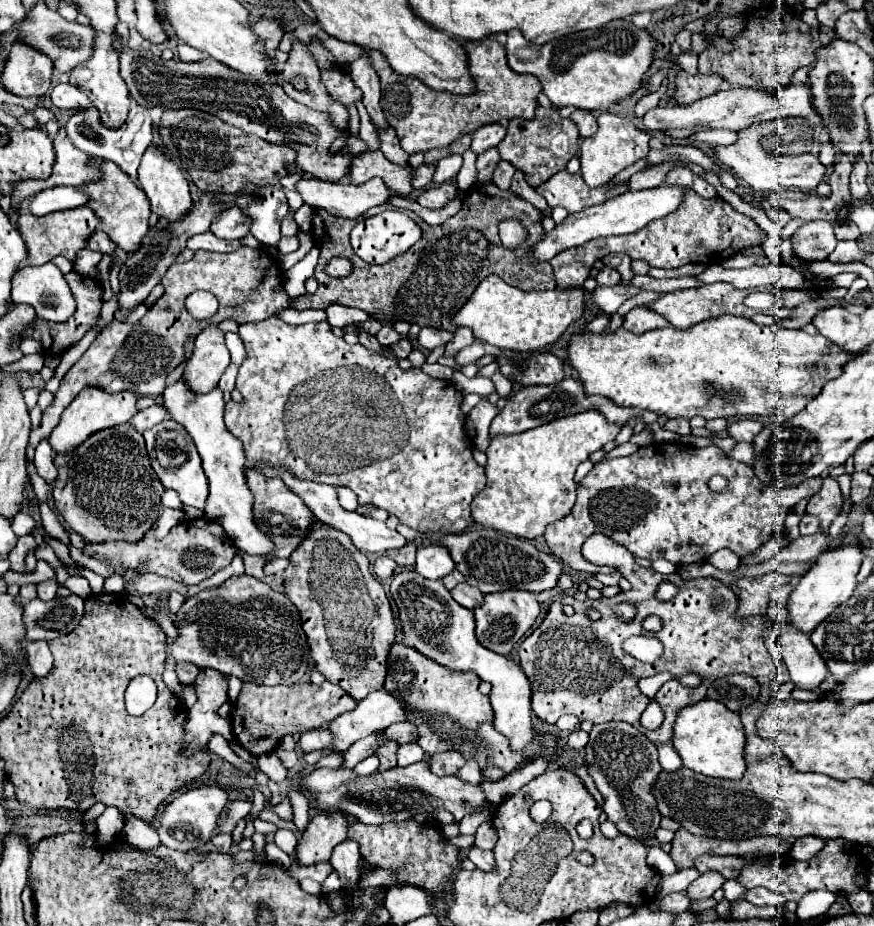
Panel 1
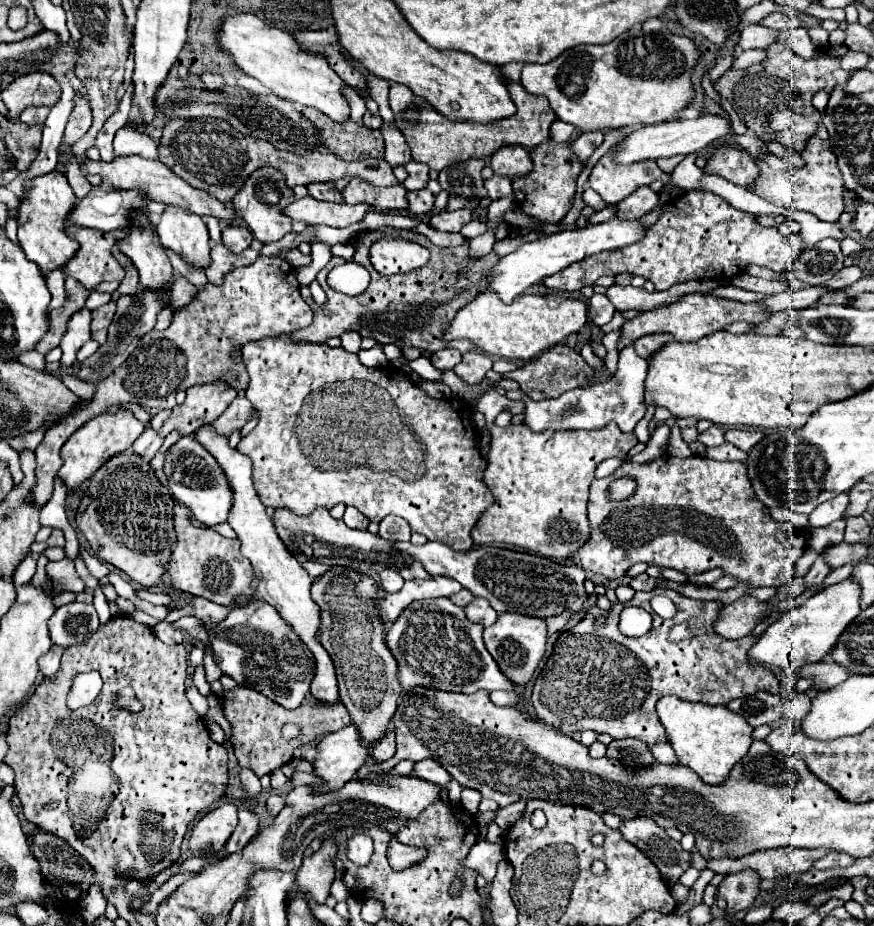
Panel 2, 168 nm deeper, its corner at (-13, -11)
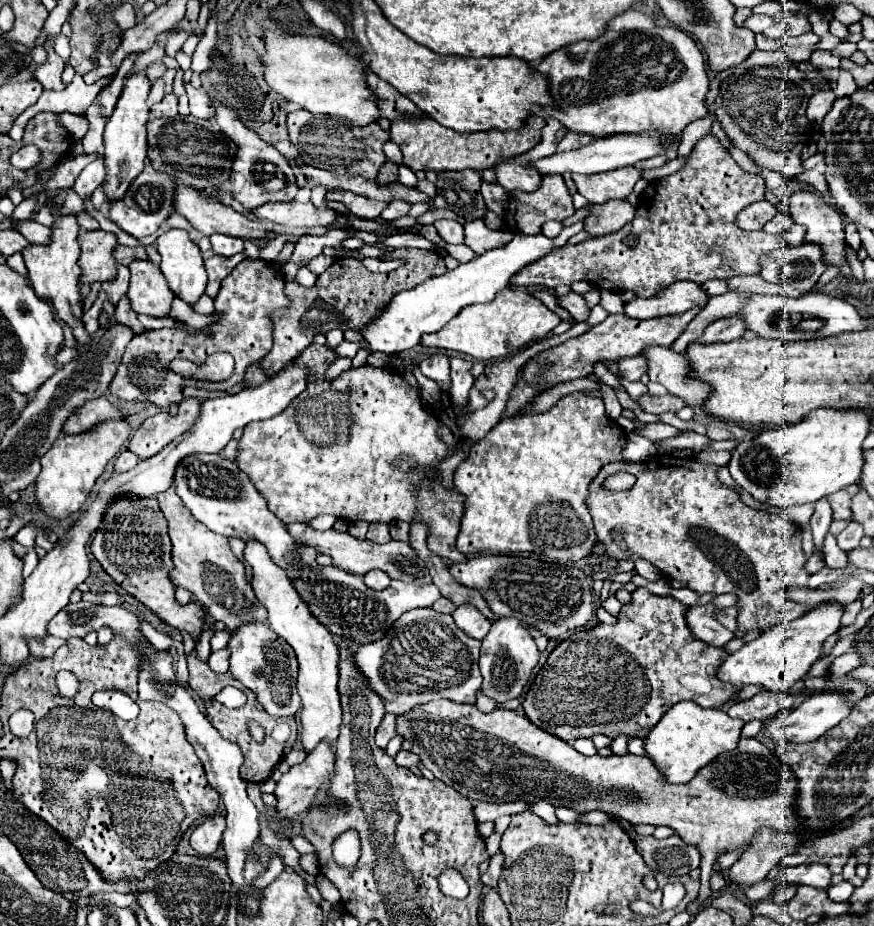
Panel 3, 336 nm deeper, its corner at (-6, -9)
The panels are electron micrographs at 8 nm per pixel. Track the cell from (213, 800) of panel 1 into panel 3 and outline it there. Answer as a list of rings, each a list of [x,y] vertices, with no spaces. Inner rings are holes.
[[[211,816],[193,830],[189,844],[199,856],[211,856],[211,854],[215,854],[215,850],[221,844],[223,830],[225,830],[225,818]]]

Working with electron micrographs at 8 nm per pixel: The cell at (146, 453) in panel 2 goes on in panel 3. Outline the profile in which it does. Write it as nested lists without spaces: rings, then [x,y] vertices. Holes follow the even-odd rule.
[[[123,450],[123,452],[119,454],[119,458],[115,460],[113,470],[115,470],[115,472],[129,472],[131,468],[135,468],[135,466],[137,466],[137,462],[139,462],[139,458],[135,458],[135,454],[133,454],[133,452]]]

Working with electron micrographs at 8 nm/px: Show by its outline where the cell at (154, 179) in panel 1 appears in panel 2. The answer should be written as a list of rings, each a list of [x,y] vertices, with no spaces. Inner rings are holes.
[[[166,206],[156,224],[160,244],[184,256],[190,264],[206,268],[210,264],[208,228],[198,214],[180,210],[180,206]]]

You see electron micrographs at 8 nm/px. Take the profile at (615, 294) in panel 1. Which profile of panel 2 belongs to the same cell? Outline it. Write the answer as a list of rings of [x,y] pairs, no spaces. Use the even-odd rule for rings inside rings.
[[[594,294],[588,300],[588,316],[598,326],[608,324],[612,320],[614,312],[616,312],[616,308],[612,306],[612,302],[608,302],[608,298],[604,294]]]

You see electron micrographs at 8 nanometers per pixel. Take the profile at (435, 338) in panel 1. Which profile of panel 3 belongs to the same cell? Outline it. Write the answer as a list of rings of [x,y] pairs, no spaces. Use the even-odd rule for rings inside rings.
[[[431,356],[431,358],[425,358],[421,364],[419,364],[421,372],[435,380],[437,386],[439,386],[439,392],[441,394],[447,394],[451,390],[451,378],[449,378],[449,358],[447,356]]]

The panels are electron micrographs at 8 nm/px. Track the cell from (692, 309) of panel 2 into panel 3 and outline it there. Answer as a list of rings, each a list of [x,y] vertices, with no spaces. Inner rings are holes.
[[[693,308],[685,314],[675,314],[675,316],[665,316],[665,318],[653,318],[653,320],[635,320],[635,318],[629,318],[625,314],[609,314],[601,324],[593,326],[591,330],[587,330],[585,334],[577,336],[577,338],[571,338],[555,348],[549,348],[549,350],[543,350],[541,354],[537,354],[535,358],[531,360],[537,360],[537,364],[545,364],[545,368],[541,368],[541,372],[537,372],[537,382],[529,384],[527,380],[523,380],[521,376],[521,370],[517,372],[517,382],[515,386],[511,388],[509,392],[509,400],[505,404],[505,410],[503,414],[507,418],[515,416],[515,414],[521,414],[537,394],[541,394],[543,390],[547,388],[553,388],[557,384],[563,384],[563,382],[569,382],[569,380],[575,380],[575,378],[587,378],[589,374],[593,374],[593,366],[597,362],[619,362],[623,358],[629,358],[629,356],[637,356],[641,352],[645,352],[645,348],[657,344],[657,346],[671,346],[673,340],[677,340],[677,336],[681,336],[681,332],[685,330],[685,326],[699,314],[701,308]]]

